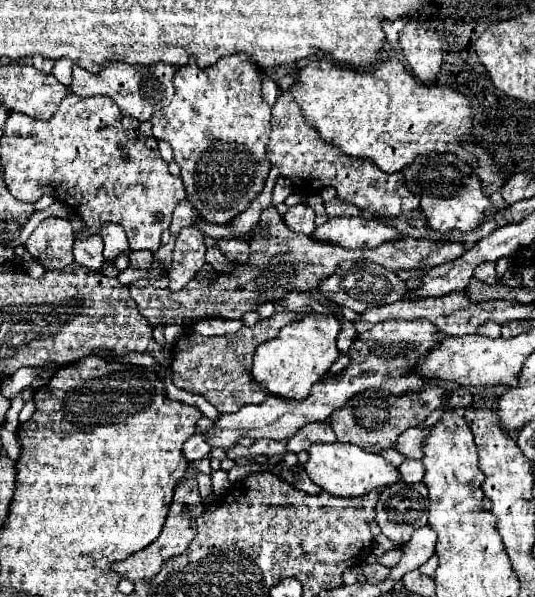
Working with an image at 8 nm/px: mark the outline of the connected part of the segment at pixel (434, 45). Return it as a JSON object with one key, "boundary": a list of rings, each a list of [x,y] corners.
{"boundary":[[[409,20],[399,32],[399,48],[413,74],[423,84],[429,84],[437,78],[443,62],[441,40],[429,28],[423,28],[419,22]]]}

